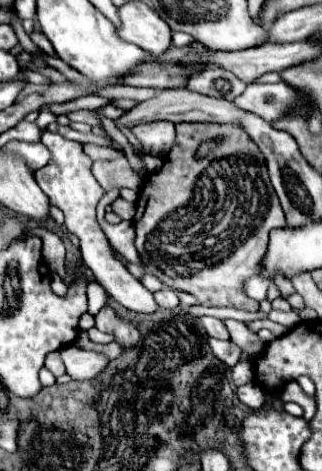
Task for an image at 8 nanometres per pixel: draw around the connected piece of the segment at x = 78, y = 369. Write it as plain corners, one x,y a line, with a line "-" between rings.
70,344
66,348
60,350
62,362
66,366
66,372
74,378
74,380
92,380
96,378
106,366
108,366
108,358
100,352
92,352
92,350
82,350
76,344

